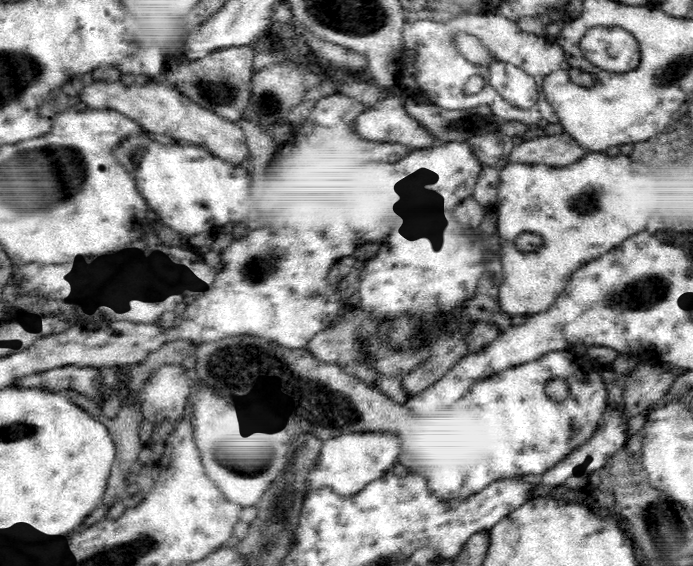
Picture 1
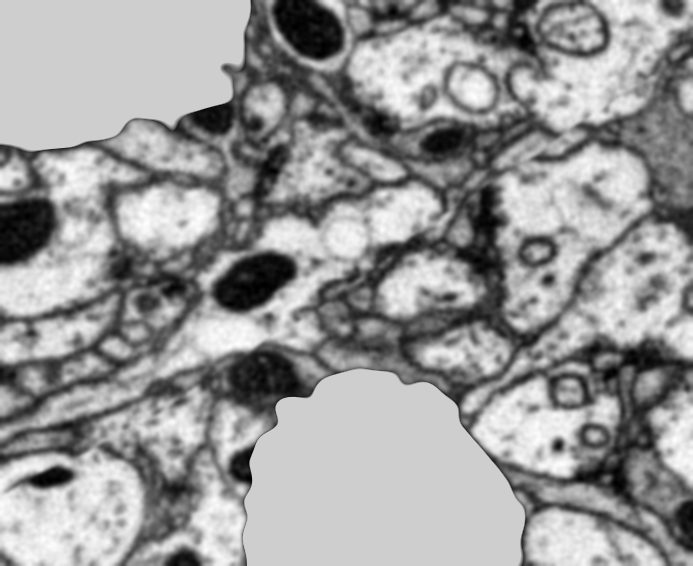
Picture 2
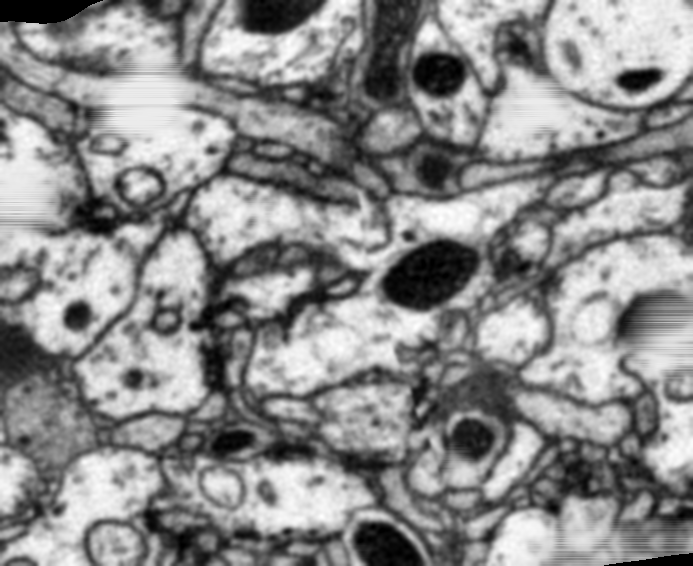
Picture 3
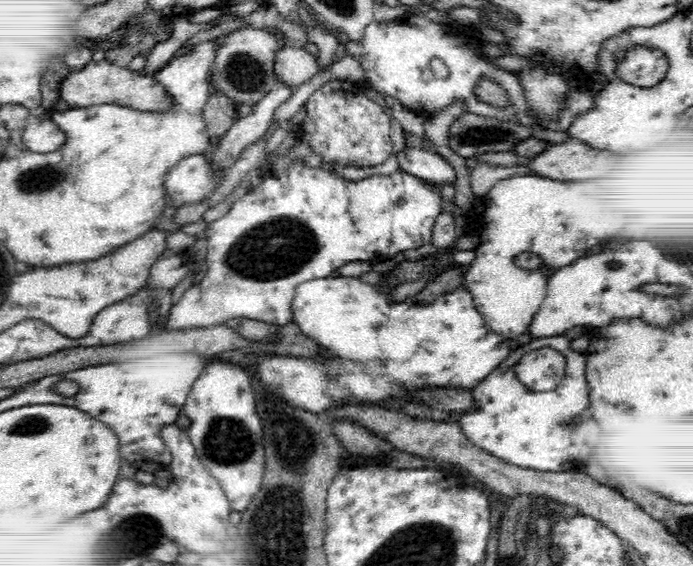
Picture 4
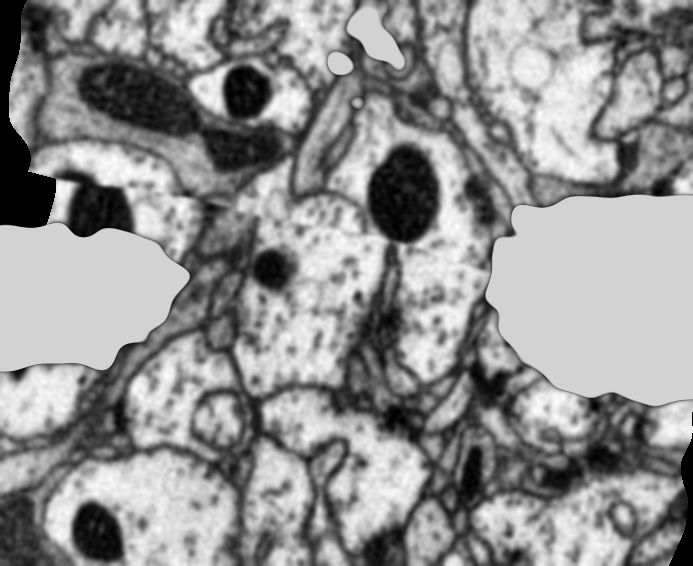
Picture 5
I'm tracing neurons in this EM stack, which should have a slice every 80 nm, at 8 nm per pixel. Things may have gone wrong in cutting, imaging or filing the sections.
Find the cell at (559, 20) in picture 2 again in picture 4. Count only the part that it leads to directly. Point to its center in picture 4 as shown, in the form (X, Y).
(641, 67)

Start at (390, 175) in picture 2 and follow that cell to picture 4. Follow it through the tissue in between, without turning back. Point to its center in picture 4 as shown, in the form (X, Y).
(422, 164)

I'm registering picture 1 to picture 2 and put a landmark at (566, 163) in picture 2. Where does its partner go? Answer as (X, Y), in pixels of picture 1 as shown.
(571, 173)

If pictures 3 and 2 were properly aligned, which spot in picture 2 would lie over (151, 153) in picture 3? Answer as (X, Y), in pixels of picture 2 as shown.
(552, 422)

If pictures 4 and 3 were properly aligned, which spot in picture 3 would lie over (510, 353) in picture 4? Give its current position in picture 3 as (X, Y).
(173, 205)

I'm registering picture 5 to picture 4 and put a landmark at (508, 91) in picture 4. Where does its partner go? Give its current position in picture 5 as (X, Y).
(512, 489)

